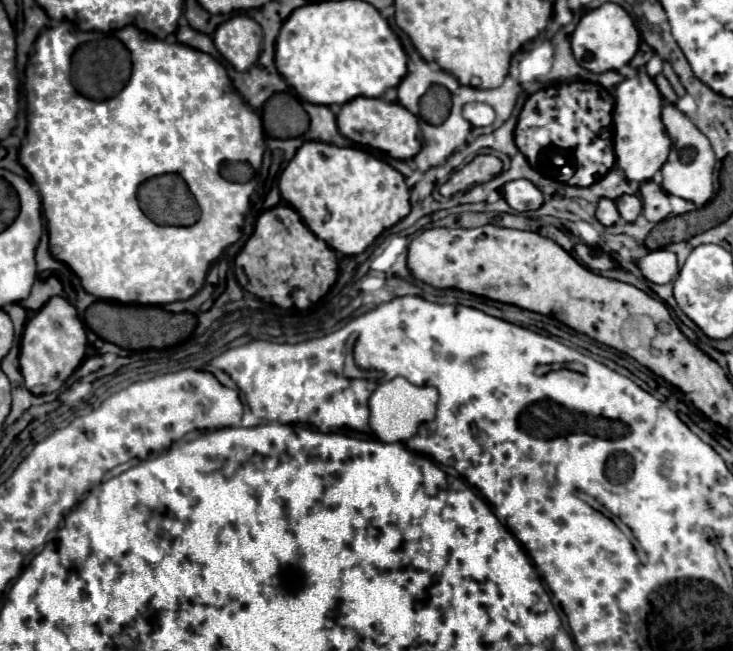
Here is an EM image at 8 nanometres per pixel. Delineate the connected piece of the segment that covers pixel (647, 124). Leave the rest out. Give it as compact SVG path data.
M638 70L634 78L626 78L614 90L616 106L614 106L614 150L616 150L616 164L624 172L628 180L634 182L648 182L652 176L662 168L670 152L670 138L666 128L660 120L662 110L662 96L654 84L654 80L644 72Z

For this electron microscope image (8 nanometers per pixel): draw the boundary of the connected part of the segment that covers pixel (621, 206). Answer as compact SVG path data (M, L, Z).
M628 194L620 196L620 198L616 200L616 206L618 206L620 216L622 216L626 222L636 222L636 218L638 218L640 212L642 212L642 200L640 200L636 194L634 194L634 196L628 196Z

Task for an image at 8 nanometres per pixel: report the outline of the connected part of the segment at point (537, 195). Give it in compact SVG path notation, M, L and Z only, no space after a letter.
M512 180L502 186L502 196L516 212L538 210L544 202L542 192L530 180Z

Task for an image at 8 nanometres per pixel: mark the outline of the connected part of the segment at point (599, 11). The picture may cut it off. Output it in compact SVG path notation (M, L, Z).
M606 2L600 8L594 8L580 18L576 30L570 36L570 44L574 58L582 68L594 74L602 74L608 70L620 70L632 60L640 44L640 34L622 6Z

